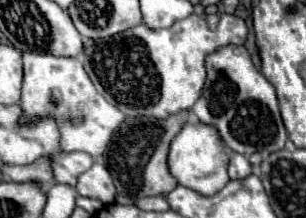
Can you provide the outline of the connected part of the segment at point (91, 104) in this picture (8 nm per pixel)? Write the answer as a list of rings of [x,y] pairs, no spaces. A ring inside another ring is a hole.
[[[24,53],[24,83],[20,105],[24,109],[24,121],[36,117],[54,117],[58,121],[64,151],[86,151],[92,153],[92,157],[104,153],[112,133],[124,121],[122,111],[98,95],[78,57]],[[78,115],[84,115],[84,121],[74,125],[72,117]]]

